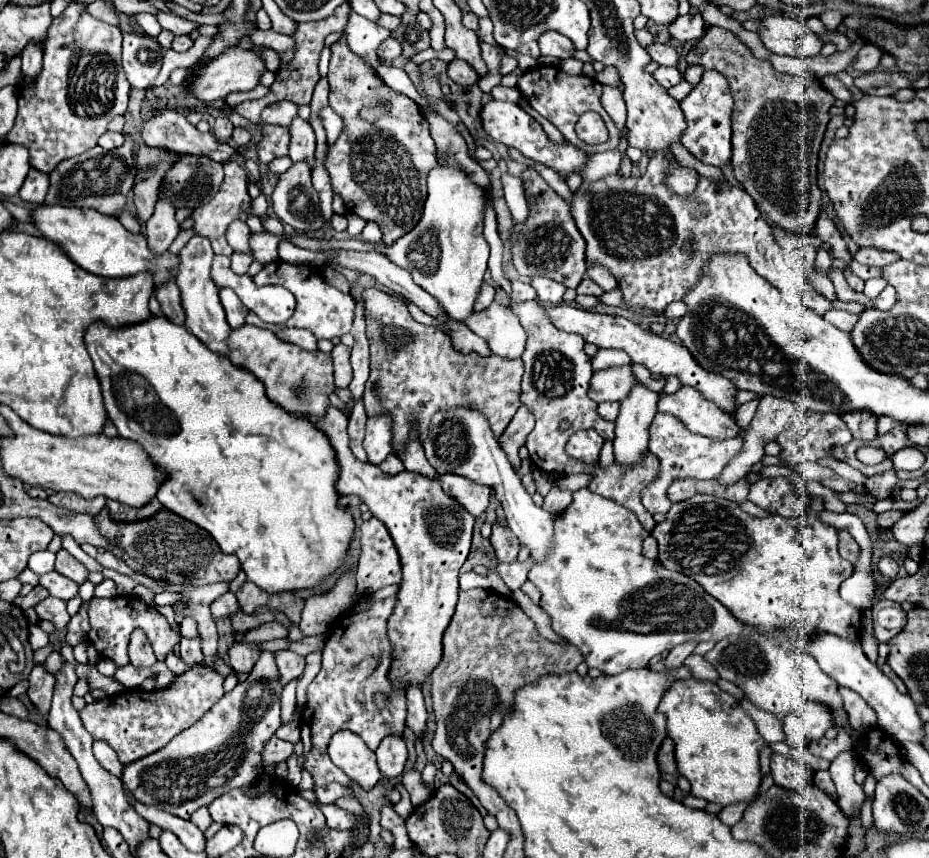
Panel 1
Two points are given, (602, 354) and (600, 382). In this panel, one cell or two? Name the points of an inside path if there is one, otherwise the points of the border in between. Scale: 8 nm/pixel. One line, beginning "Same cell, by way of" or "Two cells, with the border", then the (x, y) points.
Two cells, with the border (594, 372), (601, 371), (601, 369), (608, 369), (609, 367), (631, 364)

